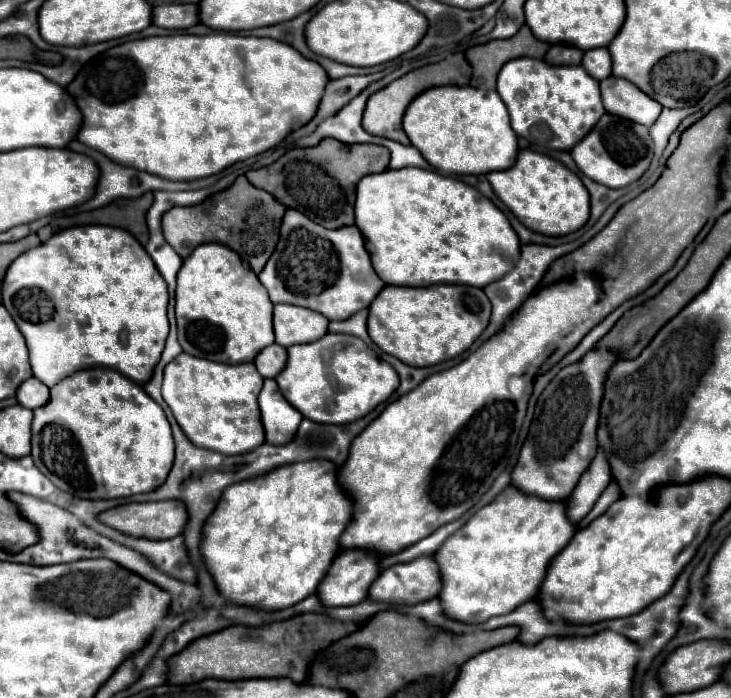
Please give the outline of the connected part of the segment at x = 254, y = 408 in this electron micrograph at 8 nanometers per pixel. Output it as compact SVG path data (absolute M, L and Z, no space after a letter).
M182 352L164 368L162 398L192 444L232 456L252 452L252 448L264 444L264 430L258 414L262 382L264 378L256 372L252 362L218 364Z

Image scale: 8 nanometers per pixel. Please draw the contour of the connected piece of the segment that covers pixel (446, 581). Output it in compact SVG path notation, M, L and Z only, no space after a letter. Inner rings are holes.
M506 488L492 500L492 504L474 512L468 522L446 538L434 554L442 582L438 600L442 602L444 616L464 624L480 624L494 616L508 614L528 600L534 600L544 578L544 568L548 568L548 560L552 560L552 556L564 548L574 532L576 528L564 514L564 500L546 502L526 496L514 488Z

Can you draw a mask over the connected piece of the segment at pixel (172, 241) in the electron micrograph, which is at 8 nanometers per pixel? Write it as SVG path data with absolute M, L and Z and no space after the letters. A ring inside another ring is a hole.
M238 176L230 188L206 198L202 204L186 208L176 206L168 210L162 216L162 232L166 242L180 254L180 258L188 258L190 252L200 244L218 242L238 252L240 258L246 260L256 274L260 274L276 248L278 228L284 212L286 208L276 202L274 196L248 184L246 176Z

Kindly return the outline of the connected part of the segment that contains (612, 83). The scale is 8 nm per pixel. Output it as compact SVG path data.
M610 76L608 80L600 82L602 102L608 114L638 122L642 126L652 126L660 116L662 108L652 98L644 96L632 82L624 78Z

